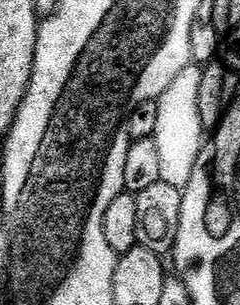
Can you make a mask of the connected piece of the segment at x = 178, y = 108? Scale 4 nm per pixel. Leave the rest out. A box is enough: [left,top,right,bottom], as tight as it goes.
[152,65,203,191]

